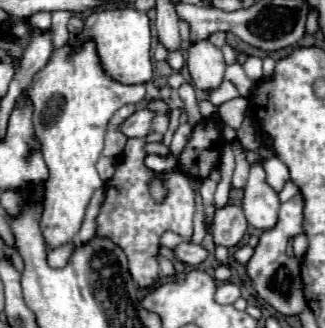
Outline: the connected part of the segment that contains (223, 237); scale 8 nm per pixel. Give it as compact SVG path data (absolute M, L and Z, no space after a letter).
M228 203L224 209L216 209L214 215L214 245L236 247L248 227L242 205Z

